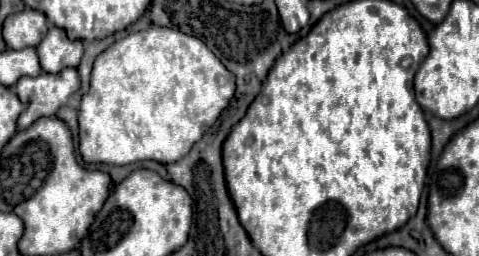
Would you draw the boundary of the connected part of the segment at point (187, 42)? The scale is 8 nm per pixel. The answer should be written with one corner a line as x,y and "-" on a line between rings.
149,27
115,41
93,65
91,89
79,107
79,151
87,163
129,165
153,159
175,163
185,157
195,141
217,121
235,93
235,77
207,49
203,41
169,27

